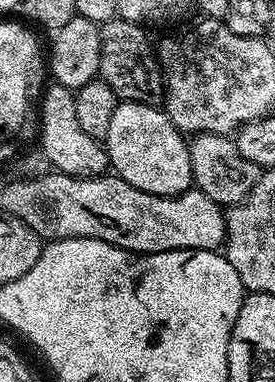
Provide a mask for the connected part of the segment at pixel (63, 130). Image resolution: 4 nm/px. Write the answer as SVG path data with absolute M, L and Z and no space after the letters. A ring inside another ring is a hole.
M51 81L50 87L42 94L42 111L38 114L38 134L42 137L40 148L48 155L51 167L57 173L66 174L69 178L96 178L107 173L110 158L106 154L106 147L99 139L88 136L84 127L76 116L76 100L74 91L64 88L60 83Z

